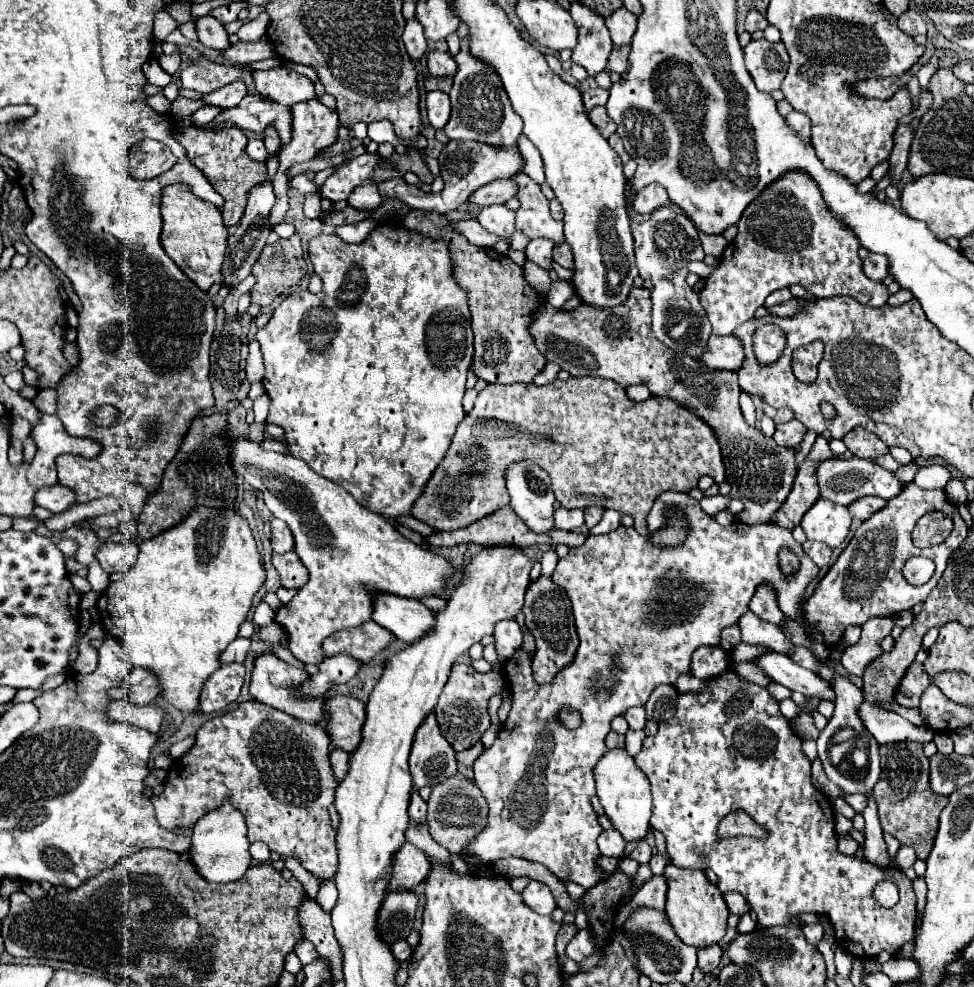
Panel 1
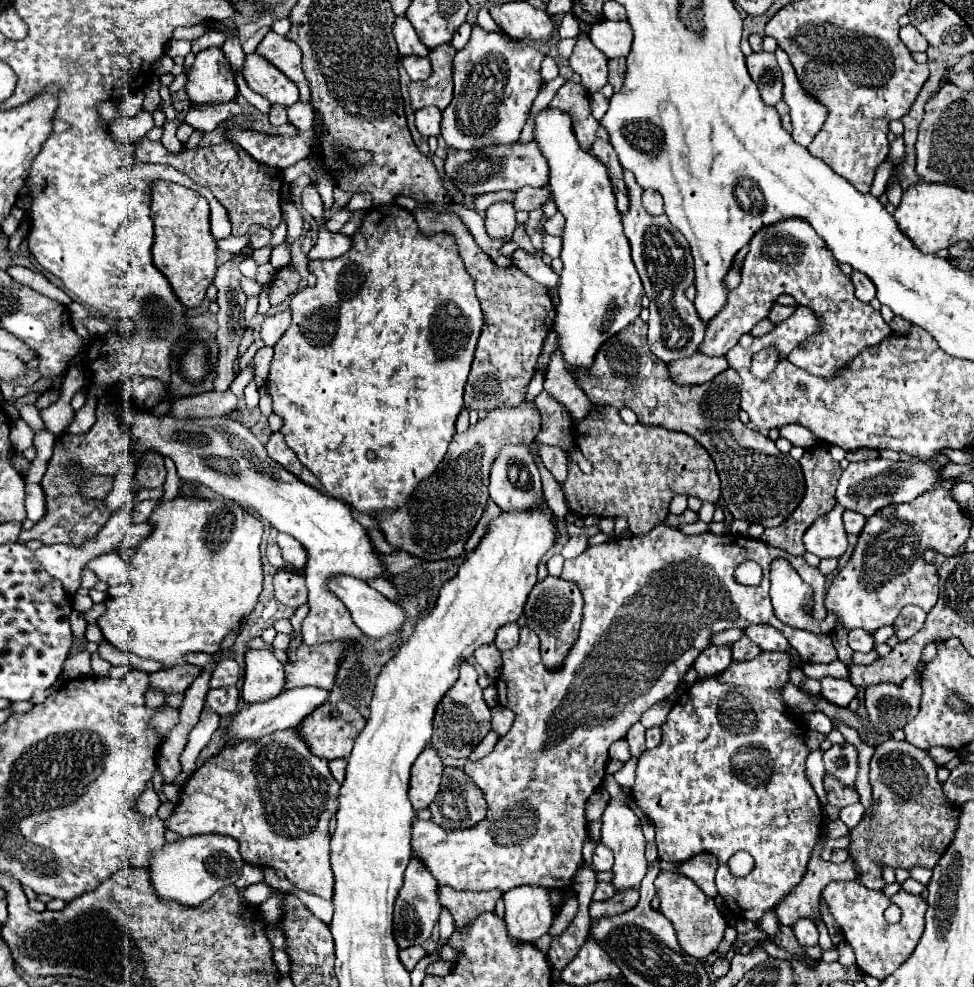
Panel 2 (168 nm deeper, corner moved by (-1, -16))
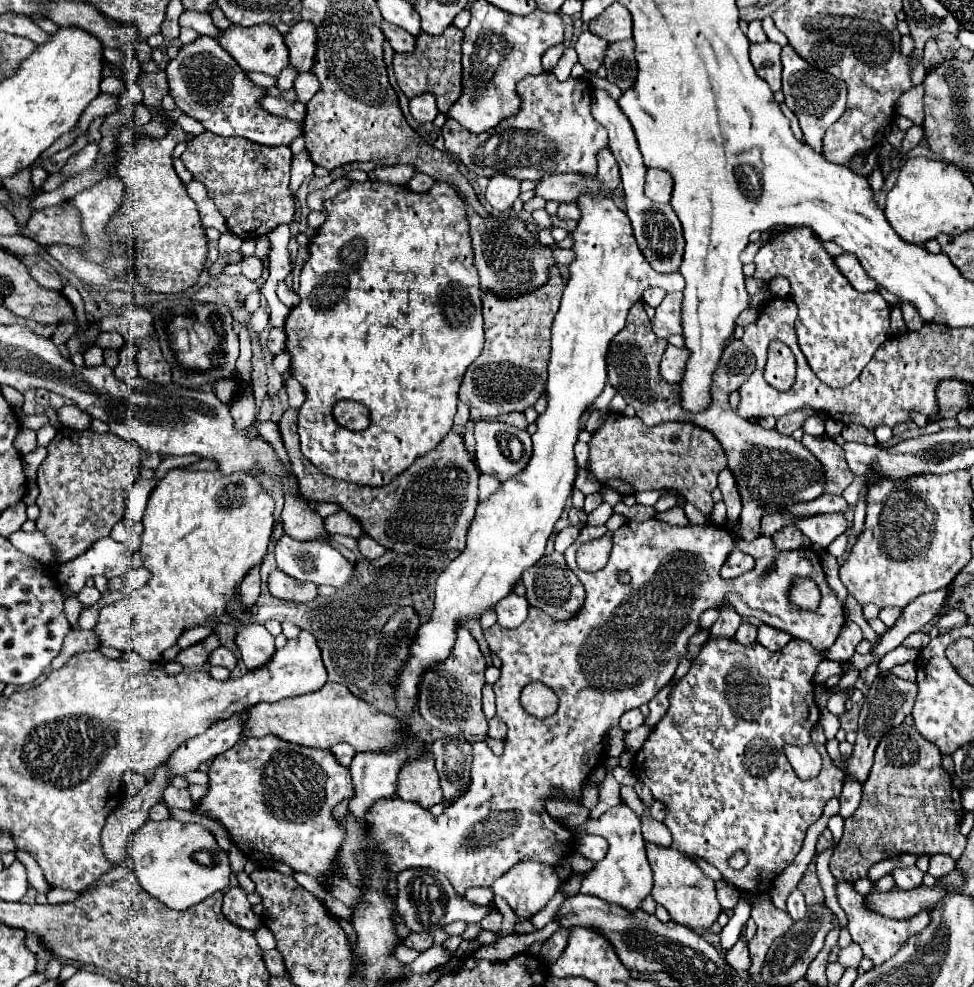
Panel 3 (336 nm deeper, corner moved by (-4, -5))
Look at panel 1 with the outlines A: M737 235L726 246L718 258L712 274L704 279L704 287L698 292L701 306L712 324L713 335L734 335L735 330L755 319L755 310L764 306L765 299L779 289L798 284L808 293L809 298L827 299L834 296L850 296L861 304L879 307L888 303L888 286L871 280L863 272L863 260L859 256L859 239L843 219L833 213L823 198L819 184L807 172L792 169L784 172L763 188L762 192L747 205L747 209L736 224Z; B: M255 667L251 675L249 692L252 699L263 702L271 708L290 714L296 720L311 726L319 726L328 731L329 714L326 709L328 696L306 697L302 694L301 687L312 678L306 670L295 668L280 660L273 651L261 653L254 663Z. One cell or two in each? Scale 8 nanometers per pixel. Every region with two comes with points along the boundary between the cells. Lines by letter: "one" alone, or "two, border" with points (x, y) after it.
A: one
B: one

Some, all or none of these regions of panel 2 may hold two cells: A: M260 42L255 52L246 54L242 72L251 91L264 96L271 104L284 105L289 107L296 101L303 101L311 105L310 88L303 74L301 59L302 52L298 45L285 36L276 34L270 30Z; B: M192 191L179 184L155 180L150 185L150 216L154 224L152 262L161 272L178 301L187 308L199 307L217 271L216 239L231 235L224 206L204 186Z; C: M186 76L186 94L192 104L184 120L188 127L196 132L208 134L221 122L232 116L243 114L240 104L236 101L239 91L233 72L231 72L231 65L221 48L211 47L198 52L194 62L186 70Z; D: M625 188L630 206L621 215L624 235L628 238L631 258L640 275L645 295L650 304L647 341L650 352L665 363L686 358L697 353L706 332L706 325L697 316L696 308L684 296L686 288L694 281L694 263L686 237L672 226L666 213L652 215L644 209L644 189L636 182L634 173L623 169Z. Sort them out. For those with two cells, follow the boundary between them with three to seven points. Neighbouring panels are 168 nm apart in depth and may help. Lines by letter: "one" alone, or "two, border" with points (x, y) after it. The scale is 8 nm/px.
A: two, border (255, 51), (273, 63), (295, 85), (300, 100)
B: two, border (194, 191), (208, 203), (209, 228), (211, 235), (215, 239)
C: two, border (235, 101), (232, 99), (214, 105), (191, 107)
D: one

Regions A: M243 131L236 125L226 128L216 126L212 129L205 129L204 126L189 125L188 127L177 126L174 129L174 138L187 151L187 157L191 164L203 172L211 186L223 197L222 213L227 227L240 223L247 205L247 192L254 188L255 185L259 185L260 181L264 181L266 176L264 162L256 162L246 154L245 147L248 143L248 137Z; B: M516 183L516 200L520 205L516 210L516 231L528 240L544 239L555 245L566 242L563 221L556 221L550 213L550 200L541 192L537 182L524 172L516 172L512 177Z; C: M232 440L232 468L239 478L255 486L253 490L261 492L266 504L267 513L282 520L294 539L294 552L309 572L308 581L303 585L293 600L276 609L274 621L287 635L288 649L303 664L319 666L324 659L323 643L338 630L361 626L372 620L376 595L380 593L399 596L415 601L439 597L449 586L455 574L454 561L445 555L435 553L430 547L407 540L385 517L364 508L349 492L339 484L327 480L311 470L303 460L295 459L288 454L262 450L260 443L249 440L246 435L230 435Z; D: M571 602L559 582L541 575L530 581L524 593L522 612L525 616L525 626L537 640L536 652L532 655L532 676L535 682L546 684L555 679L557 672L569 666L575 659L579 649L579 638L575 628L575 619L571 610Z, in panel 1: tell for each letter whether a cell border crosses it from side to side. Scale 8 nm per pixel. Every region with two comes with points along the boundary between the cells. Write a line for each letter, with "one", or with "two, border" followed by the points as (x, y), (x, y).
A: one
B: one
C: one
D: one

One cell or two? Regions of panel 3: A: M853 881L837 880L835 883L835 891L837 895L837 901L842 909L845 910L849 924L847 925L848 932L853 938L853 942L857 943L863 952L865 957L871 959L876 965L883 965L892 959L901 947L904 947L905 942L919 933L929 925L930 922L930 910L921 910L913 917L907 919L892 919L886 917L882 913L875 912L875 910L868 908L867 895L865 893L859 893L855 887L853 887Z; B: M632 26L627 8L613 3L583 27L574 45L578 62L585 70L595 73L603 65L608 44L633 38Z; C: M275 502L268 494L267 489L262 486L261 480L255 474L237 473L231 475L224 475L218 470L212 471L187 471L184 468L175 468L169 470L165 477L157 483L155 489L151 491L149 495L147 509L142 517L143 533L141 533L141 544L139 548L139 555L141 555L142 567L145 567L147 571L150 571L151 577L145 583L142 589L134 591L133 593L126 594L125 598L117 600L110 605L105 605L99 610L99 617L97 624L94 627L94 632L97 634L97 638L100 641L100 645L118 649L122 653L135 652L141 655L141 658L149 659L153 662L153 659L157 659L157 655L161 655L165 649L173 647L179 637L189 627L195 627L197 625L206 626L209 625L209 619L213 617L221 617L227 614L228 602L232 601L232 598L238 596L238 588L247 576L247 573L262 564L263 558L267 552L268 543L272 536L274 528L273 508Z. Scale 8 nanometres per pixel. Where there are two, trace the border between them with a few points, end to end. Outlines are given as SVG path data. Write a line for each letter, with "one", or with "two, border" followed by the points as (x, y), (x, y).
A: one
B: two, border (586, 25), (589, 30), (608, 43)
C: one

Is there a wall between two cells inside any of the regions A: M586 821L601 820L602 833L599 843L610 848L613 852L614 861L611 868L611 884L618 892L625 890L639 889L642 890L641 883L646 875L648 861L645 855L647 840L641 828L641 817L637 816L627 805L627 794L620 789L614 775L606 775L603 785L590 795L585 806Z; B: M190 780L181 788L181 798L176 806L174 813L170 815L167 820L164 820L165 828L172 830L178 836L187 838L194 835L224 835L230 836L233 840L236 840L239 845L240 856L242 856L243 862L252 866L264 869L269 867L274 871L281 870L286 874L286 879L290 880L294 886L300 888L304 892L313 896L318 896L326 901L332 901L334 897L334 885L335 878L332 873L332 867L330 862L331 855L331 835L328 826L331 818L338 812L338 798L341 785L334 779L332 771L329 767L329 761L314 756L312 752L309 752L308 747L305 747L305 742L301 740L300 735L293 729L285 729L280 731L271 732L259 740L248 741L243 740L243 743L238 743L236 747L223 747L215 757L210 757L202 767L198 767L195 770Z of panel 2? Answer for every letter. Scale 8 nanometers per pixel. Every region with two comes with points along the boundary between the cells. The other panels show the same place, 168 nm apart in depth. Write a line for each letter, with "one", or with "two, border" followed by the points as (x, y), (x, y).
A: two, border (603, 785), (610, 798), (603, 809), (600, 816), (601, 819)
B: one

